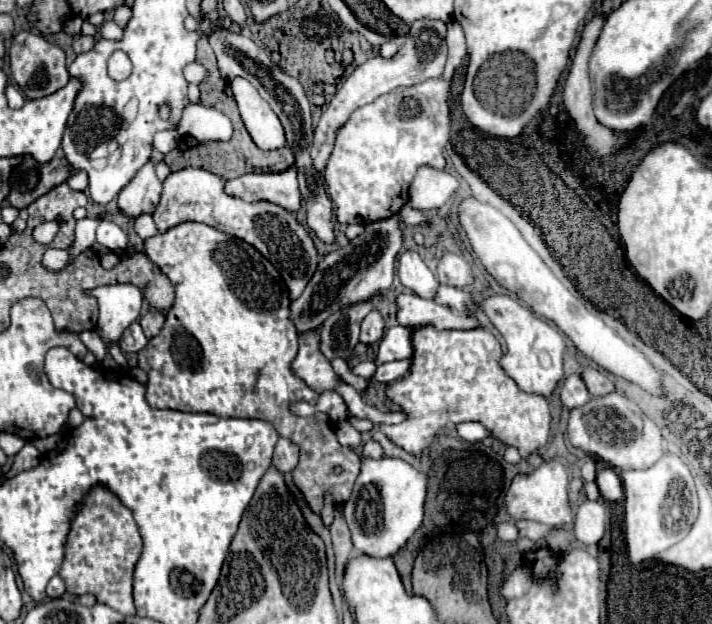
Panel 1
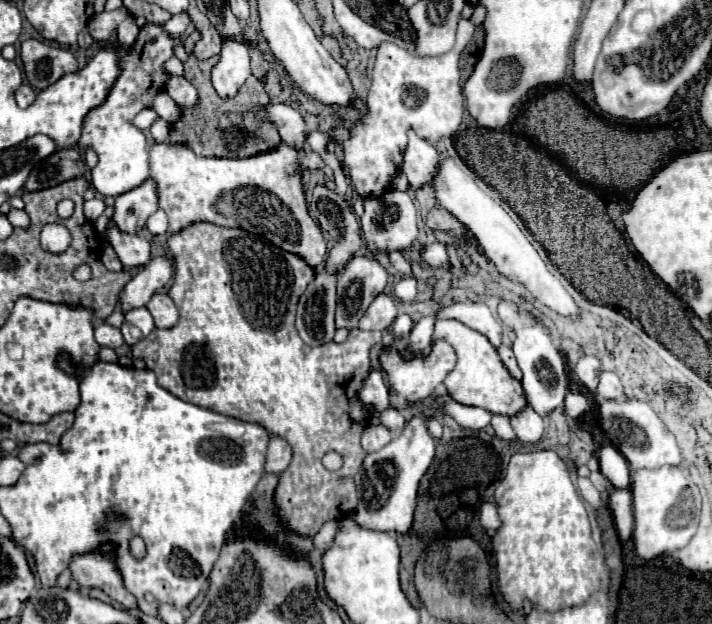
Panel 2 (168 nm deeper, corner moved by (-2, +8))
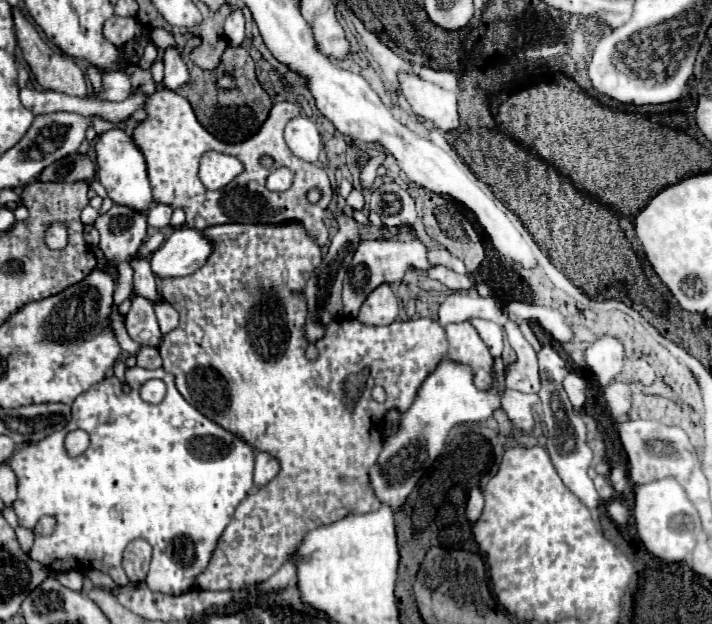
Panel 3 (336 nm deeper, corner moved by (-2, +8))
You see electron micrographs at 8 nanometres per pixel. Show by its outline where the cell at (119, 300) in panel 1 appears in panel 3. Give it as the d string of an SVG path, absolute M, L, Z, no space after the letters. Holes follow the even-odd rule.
M176 228L170 238L152 254L152 270L160 278L188 276L202 268L212 254L214 244L196 228Z

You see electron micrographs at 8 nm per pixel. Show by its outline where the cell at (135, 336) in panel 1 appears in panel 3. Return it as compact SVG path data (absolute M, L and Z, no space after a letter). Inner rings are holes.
M132 296L132 308L128 312L126 330L128 330L130 338L140 342L142 346L158 348L158 344L162 340L162 332L158 328L154 306L146 298Z

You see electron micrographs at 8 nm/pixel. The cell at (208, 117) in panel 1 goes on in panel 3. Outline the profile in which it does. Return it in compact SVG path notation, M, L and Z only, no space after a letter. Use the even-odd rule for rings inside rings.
M170 46L162 50L162 60L164 60L164 86L170 90L178 90L188 82L188 68L184 60L180 58L180 52Z

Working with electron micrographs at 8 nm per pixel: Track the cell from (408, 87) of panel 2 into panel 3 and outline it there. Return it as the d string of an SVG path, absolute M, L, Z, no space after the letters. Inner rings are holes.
M404 72L400 74L400 88L410 100L412 110L422 118L432 120L436 128L448 132L460 126L456 92L442 90L436 84L430 84L414 74Z

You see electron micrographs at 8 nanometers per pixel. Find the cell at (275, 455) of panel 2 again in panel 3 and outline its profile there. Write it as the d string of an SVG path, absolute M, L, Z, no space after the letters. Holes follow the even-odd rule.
M258 452L254 460L254 484L258 488L266 486L278 474L278 470L280 470L280 464L274 458L270 458L266 452Z

